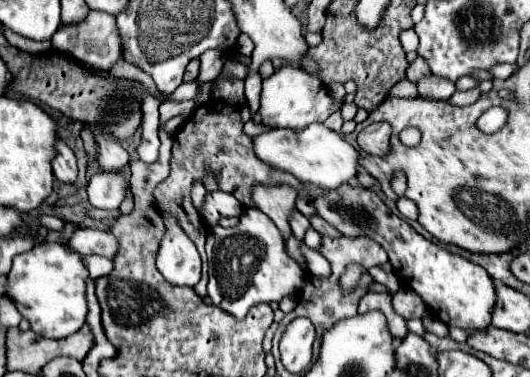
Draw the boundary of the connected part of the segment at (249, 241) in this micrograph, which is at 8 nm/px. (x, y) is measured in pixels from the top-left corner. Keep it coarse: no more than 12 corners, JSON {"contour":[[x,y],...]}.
{"contour":[[256,207],[206,239],[208,297],[236,319],[302,291]]}

